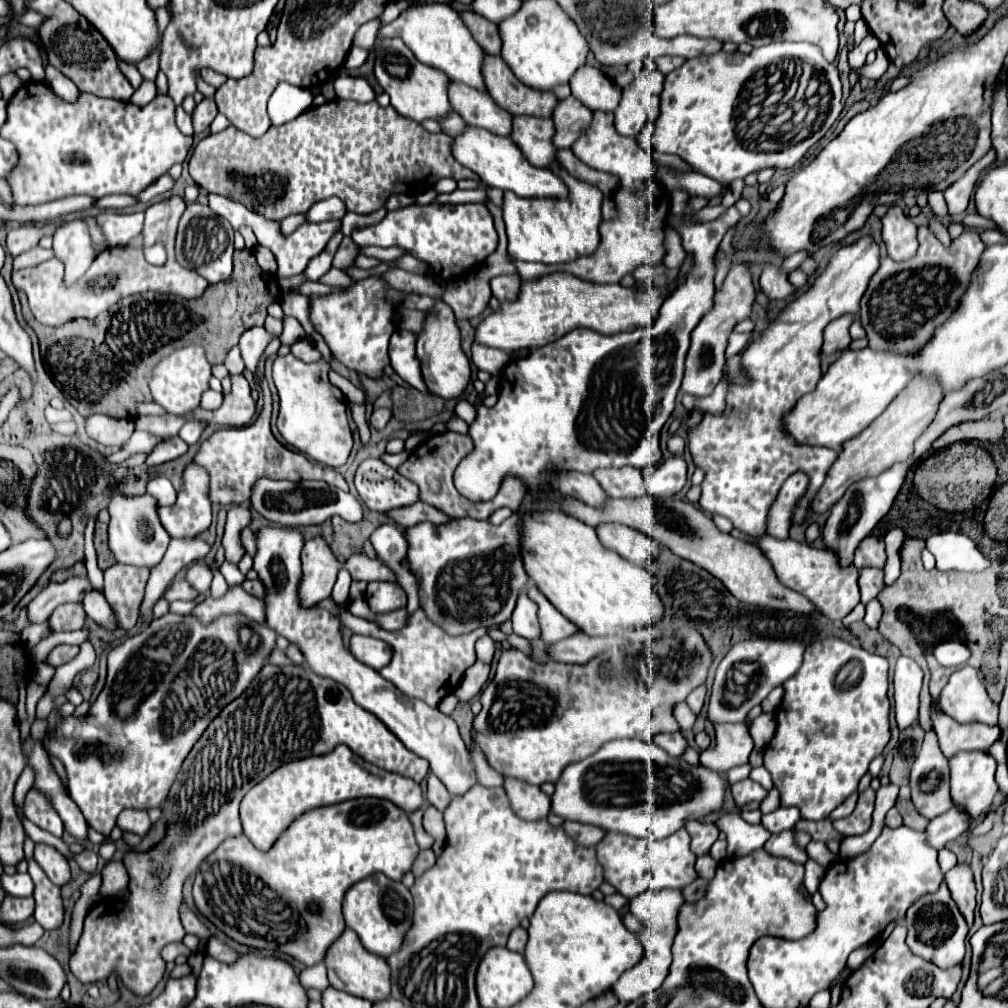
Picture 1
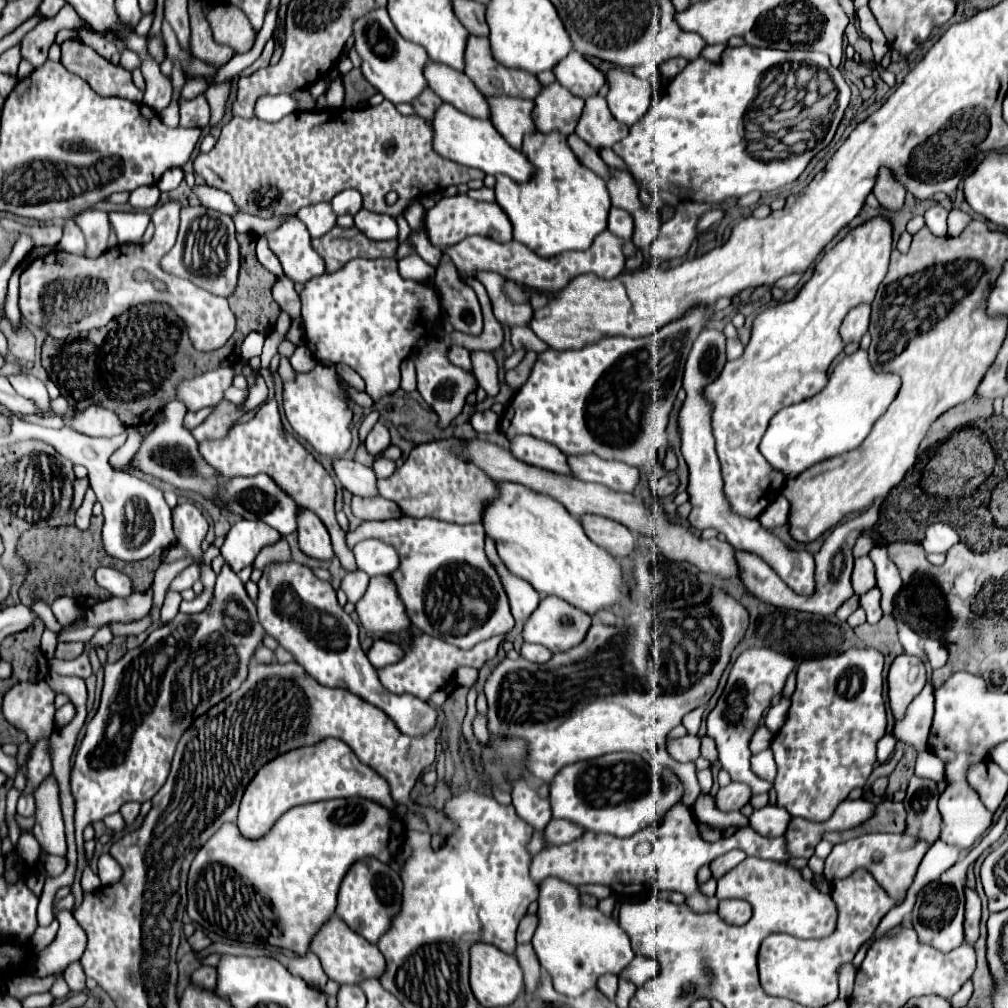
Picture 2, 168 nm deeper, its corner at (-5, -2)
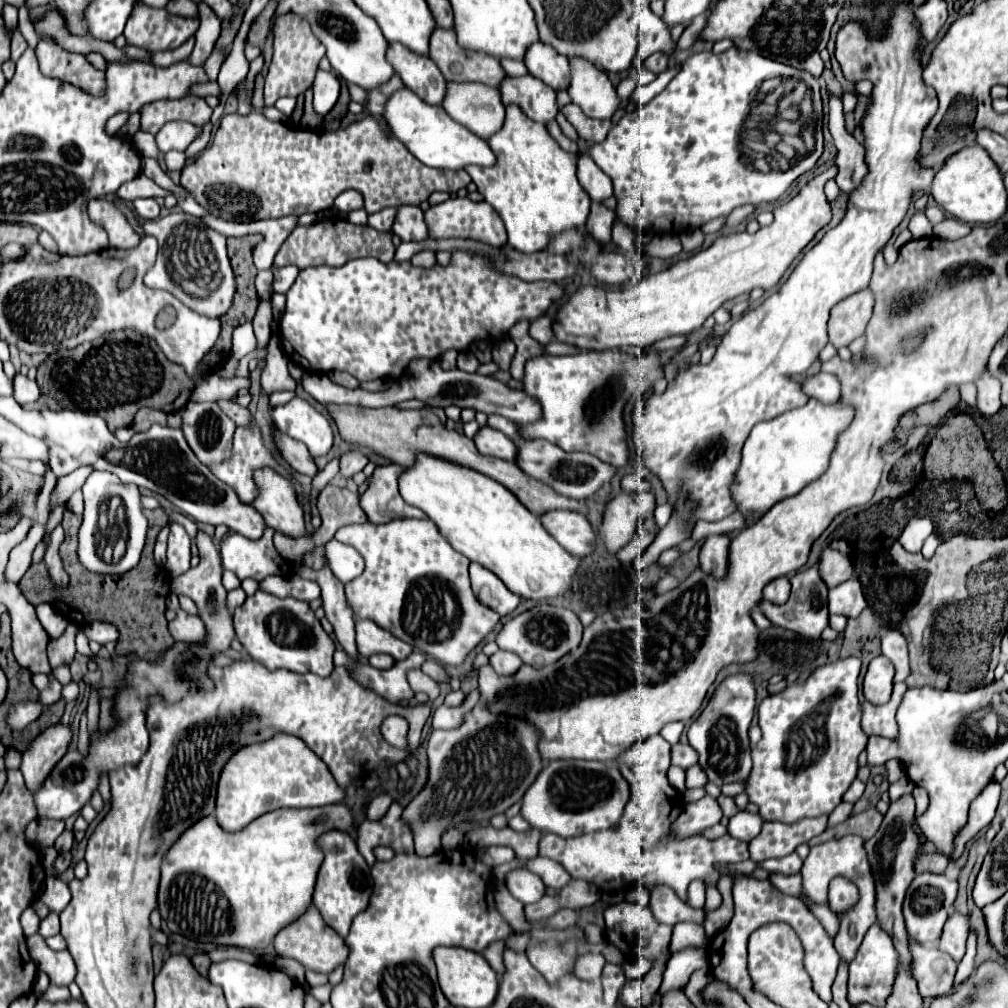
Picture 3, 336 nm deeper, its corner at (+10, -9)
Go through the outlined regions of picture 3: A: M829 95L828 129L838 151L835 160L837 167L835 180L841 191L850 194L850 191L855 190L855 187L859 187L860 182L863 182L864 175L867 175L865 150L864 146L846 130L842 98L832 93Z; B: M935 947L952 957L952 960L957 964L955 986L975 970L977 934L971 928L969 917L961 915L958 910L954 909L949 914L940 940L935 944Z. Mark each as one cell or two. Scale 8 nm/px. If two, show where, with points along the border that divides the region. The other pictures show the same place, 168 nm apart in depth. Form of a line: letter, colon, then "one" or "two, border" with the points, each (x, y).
A: one
B: two, border (971, 928), (966, 937), (966, 950), (957, 964)

